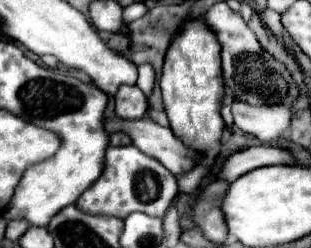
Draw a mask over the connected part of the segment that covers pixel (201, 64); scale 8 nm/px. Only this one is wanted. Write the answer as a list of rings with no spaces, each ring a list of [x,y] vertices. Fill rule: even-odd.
[[[191,18],[183,22],[183,30],[179,30],[179,34],[171,40],[165,54],[161,90],[171,130],[189,148],[195,148],[199,154],[203,154],[203,162],[197,168],[177,178],[181,192],[197,192],[203,178],[209,174],[215,156],[219,154],[219,138],[225,128],[225,122],[219,114],[221,100],[225,96],[219,60],[219,40],[215,40],[215,34],[207,28],[207,24],[203,24],[203,18]]]

